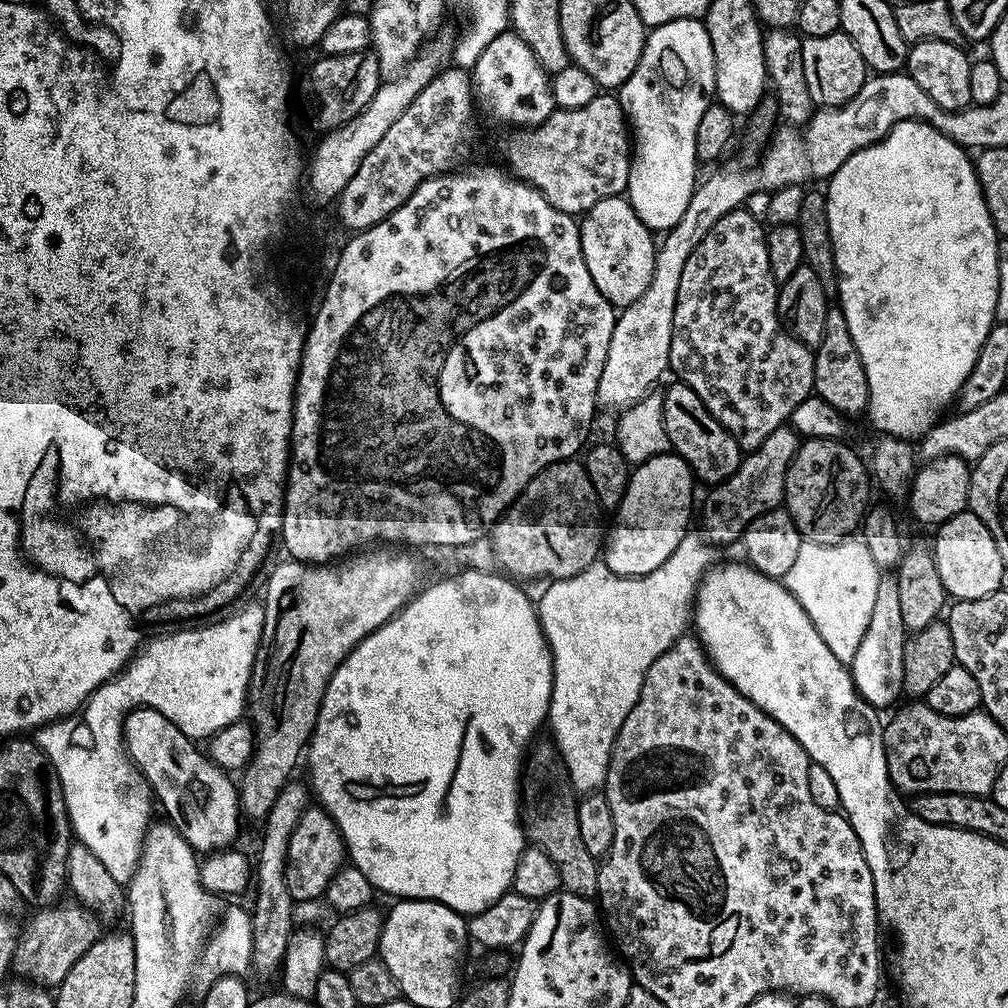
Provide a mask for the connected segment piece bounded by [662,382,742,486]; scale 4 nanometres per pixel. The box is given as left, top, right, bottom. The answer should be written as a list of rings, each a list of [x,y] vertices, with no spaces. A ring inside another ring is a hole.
[[[672,382],[668,389],[663,389],[664,429],[668,435],[671,451],[680,456],[692,470],[693,477],[707,486],[721,484],[734,470],[738,470],[742,459],[740,443],[720,425],[718,418],[706,410],[702,398],[690,390],[690,386]]]

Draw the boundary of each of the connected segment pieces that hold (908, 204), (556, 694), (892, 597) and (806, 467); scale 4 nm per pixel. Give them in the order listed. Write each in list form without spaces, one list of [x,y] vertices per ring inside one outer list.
[[[922,120],[898,122],[877,144],[858,150],[850,158],[846,158],[846,162],[842,162],[842,166],[827,181],[826,195],[830,238],[834,246],[838,277],[838,306],[846,314],[846,326],[850,326],[850,338],[854,338],[854,346],[858,346],[858,358],[862,358],[862,366],[866,370],[868,395],[872,398],[882,395],[884,384],[890,383],[892,376],[908,376],[907,435],[923,437],[937,419],[936,412],[942,411],[951,400],[953,403],[959,397],[961,386],[966,382],[970,370],[974,370],[974,362],[982,350],[982,342],[986,342],[996,320],[1000,240],[976,177],[973,157],[946,134],[939,132],[933,124],[926,124]]]
[[[691,535],[684,536],[678,550],[674,550],[674,554],[670,554],[670,558],[666,562],[662,562],[662,566],[658,566],[658,570],[650,570],[650,574],[645,576],[619,576],[610,571],[604,563],[597,562],[591,564],[586,570],[582,570],[582,574],[574,574],[574,578],[551,581],[545,587],[548,589],[540,596],[540,604],[538,600],[540,625],[548,640],[548,649],[552,651],[552,701],[548,707],[547,723],[552,724],[552,732],[556,735],[554,743],[560,750],[560,759],[564,761],[572,787],[577,793],[587,794],[603,789],[608,778],[608,763],[612,757],[612,747],[616,741],[616,735],[618,730],[622,730],[622,722],[626,722],[626,714],[630,714],[630,710],[634,710],[634,706],[638,702],[638,694],[644,685],[646,670],[650,670],[650,666],[654,666],[654,658],[658,658],[666,650],[670,650],[670,646],[677,638],[685,635],[687,628],[684,627],[687,624],[689,627],[690,617],[694,612],[696,590],[700,587],[704,573],[713,563],[711,552],[713,549],[707,543],[699,544],[698,541],[692,539]]]
[[[881,578],[878,598],[874,598],[874,614],[870,614],[870,626],[866,626],[866,634],[862,634],[862,642],[858,645],[858,654],[854,654],[850,665],[858,694],[877,710],[891,709],[897,703],[895,700],[901,699],[904,690],[902,654],[905,639],[902,606],[898,602],[898,582],[895,578]]]
[[[805,439],[799,450],[794,454],[790,462],[790,470],[786,474],[786,486],[784,487],[784,504],[788,513],[794,518],[801,537],[813,544],[836,544],[840,540],[849,539],[852,532],[861,527],[868,501],[868,480],[870,484],[870,472],[860,461],[860,456],[844,444],[843,439]]]

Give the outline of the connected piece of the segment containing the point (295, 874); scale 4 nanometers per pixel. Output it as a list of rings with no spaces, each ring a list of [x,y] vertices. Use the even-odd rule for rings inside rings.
[[[309,806],[302,814],[288,847],[288,869],[284,878],[288,882],[288,893],[292,895],[293,901],[323,897],[330,878],[334,878],[336,871],[345,867],[345,864],[344,839],[340,837],[332,815],[319,806]]]

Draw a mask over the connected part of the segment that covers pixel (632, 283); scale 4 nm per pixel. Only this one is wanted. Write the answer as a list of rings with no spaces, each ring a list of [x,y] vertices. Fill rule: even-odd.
[[[623,195],[607,196],[596,203],[590,211],[583,213],[580,225],[580,245],[586,262],[586,270],[590,270],[590,278],[594,278],[594,286],[617,309],[623,310],[628,305],[642,298],[646,286],[650,286],[650,278],[654,274],[657,241],[652,241],[653,229],[648,228],[638,218],[632,205]]]

